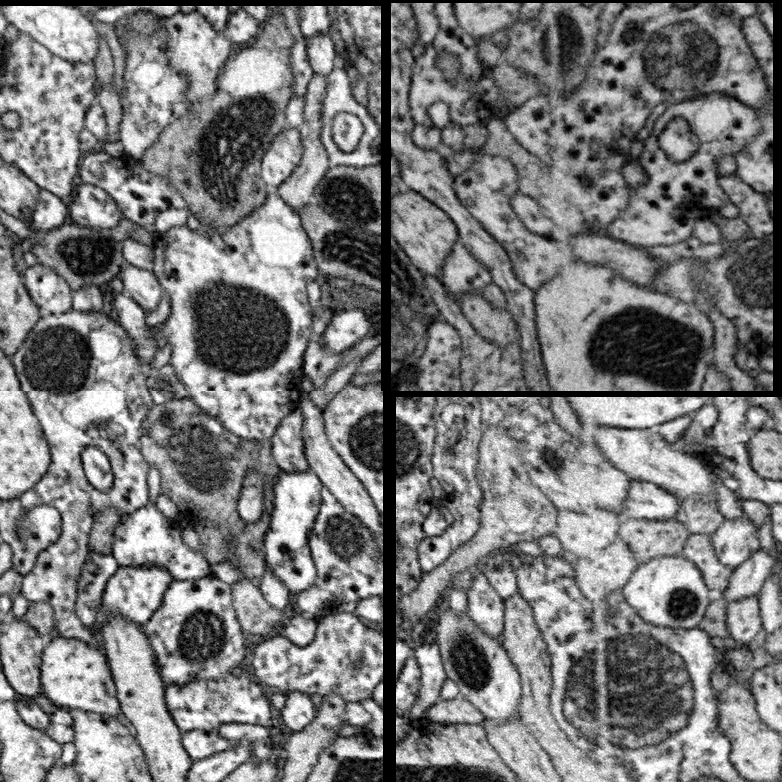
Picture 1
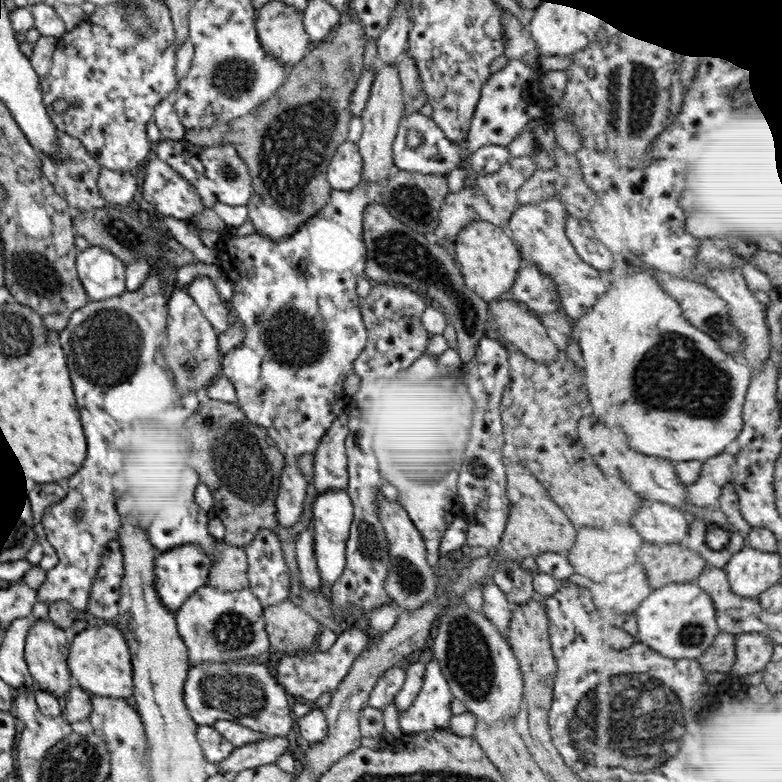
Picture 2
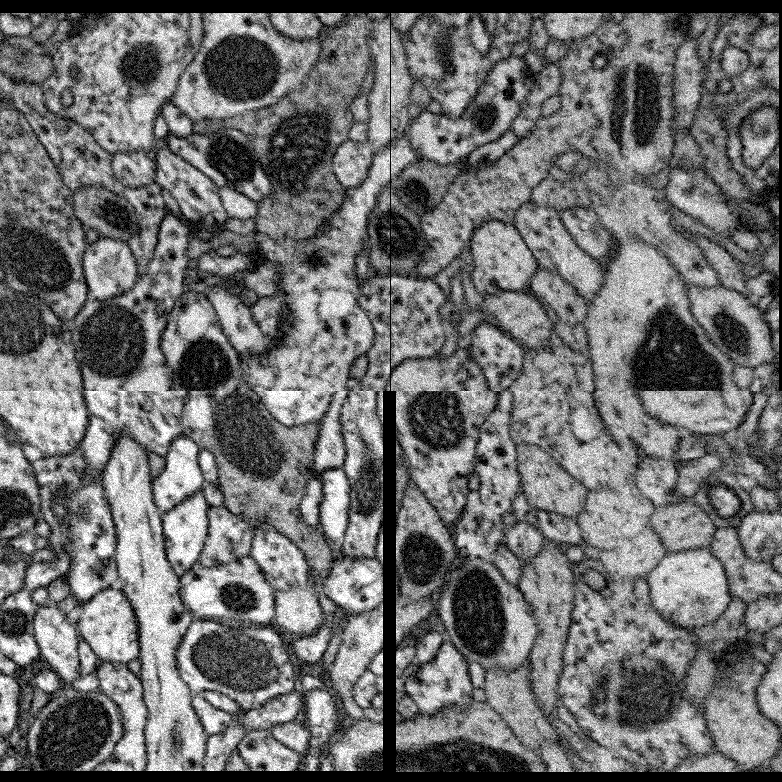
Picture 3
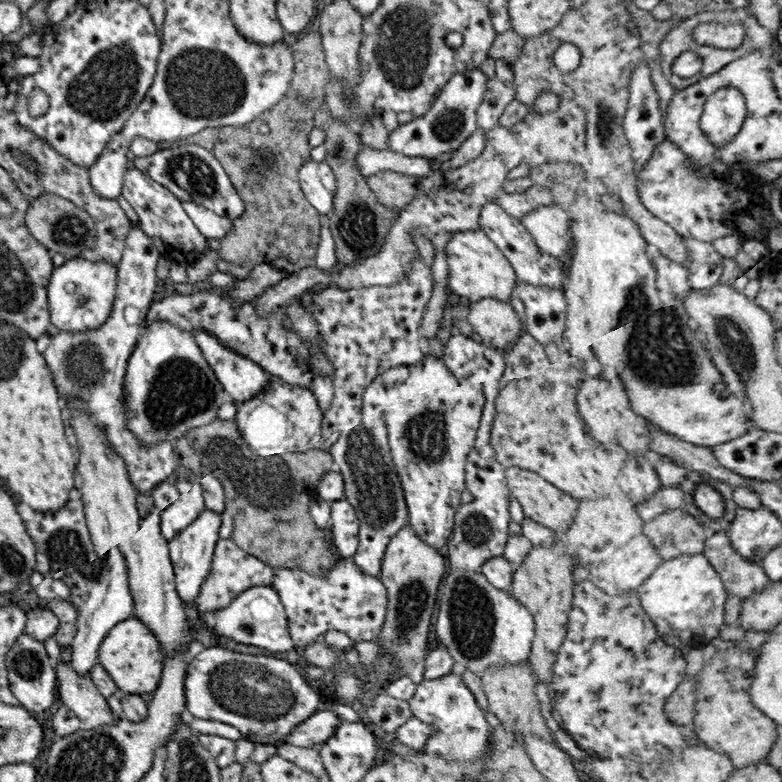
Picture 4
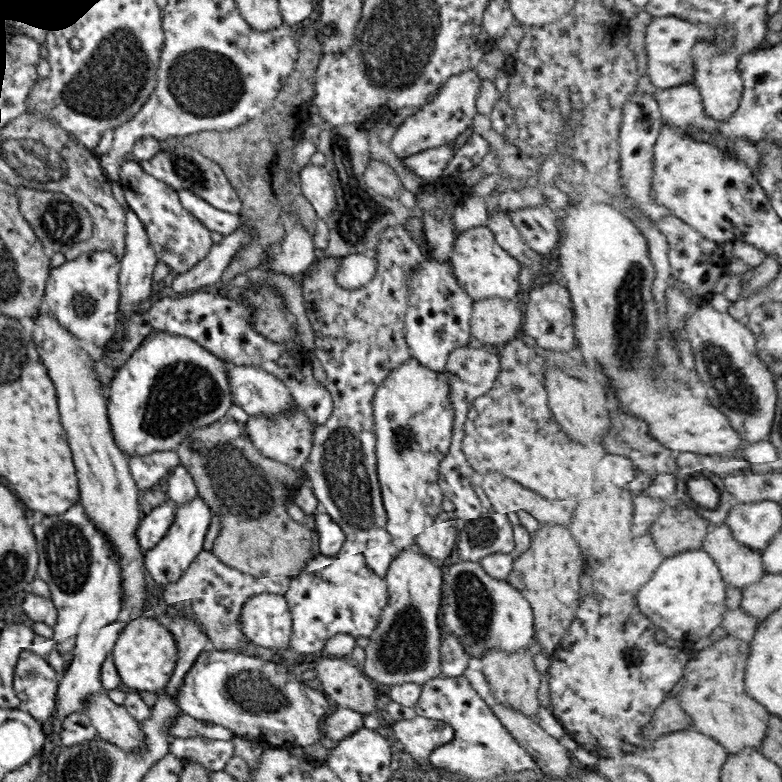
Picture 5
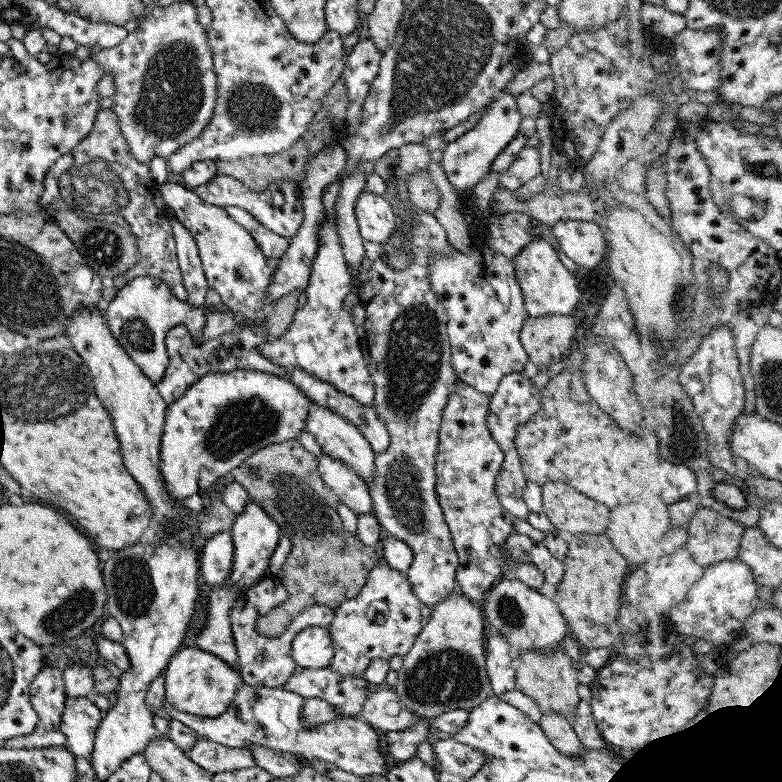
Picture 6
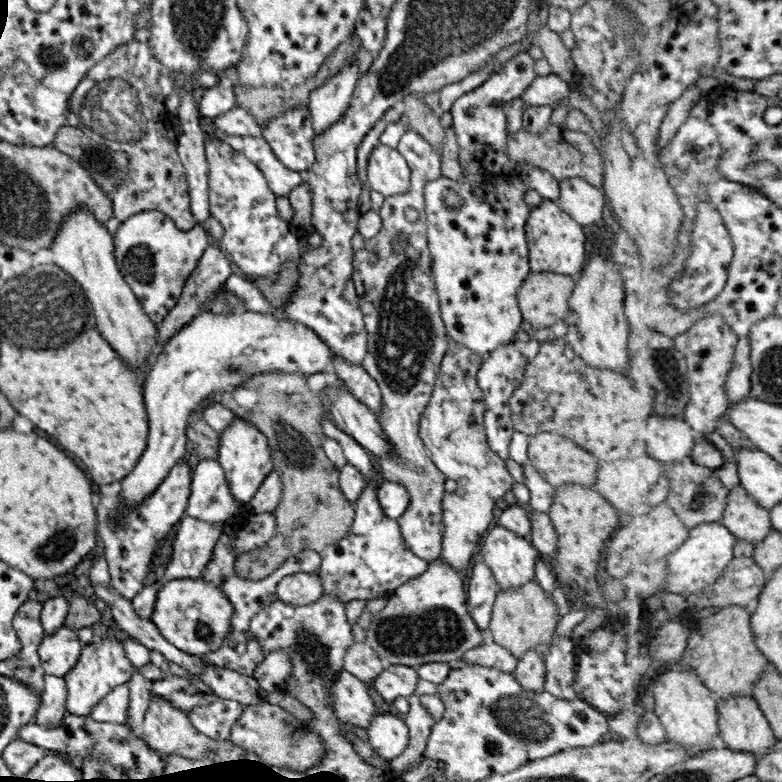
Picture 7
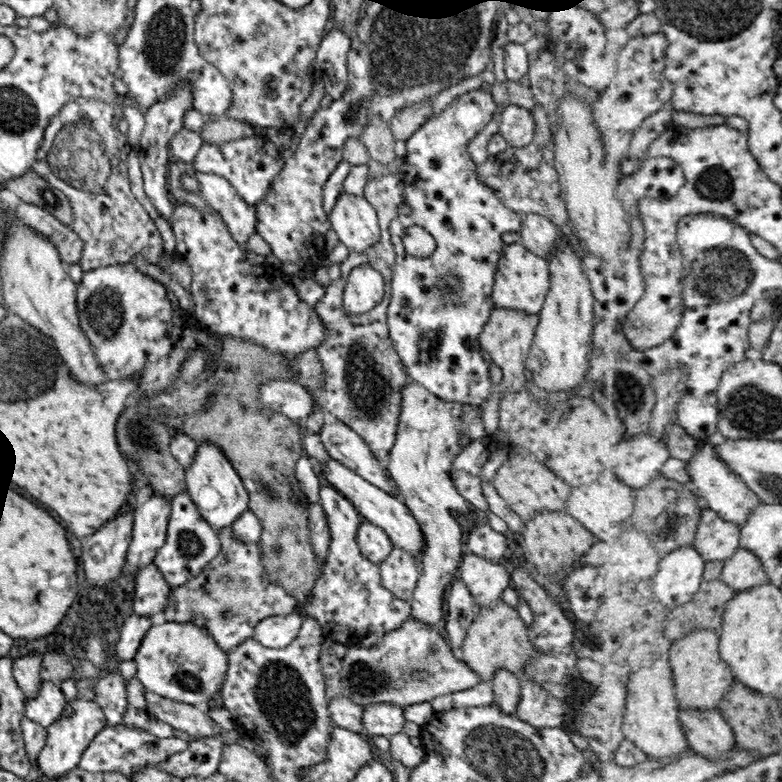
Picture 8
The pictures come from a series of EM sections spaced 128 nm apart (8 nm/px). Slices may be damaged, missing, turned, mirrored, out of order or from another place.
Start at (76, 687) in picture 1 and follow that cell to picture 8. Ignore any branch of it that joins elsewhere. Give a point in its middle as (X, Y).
(178, 661)

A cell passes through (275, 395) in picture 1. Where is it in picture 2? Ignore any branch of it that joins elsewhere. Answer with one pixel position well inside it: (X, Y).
(297, 299)

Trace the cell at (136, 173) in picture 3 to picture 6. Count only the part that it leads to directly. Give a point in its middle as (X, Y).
(270, 87)

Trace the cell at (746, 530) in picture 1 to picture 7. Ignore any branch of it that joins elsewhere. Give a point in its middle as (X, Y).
(769, 481)

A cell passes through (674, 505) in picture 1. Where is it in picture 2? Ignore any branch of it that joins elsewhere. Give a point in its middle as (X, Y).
(659, 523)

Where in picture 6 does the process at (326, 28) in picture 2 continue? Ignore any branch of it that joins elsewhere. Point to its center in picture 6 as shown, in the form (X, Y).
(340, 11)

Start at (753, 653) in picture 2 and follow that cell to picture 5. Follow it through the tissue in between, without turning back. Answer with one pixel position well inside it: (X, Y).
(762, 601)

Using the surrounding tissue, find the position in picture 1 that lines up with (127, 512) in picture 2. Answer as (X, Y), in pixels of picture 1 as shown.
(96, 521)

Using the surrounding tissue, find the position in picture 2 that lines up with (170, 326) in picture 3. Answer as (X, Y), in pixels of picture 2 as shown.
(164, 334)

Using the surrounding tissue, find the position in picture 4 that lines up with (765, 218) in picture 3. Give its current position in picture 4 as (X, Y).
(732, 214)

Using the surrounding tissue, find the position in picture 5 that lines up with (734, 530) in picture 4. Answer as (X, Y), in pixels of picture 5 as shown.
(736, 532)

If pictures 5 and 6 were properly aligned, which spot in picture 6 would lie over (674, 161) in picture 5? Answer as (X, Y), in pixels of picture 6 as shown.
(723, 169)

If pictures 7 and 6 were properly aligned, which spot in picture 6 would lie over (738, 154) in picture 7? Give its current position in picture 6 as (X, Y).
(729, 185)

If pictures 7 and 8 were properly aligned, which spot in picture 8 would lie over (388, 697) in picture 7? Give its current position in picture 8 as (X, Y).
(364, 738)

